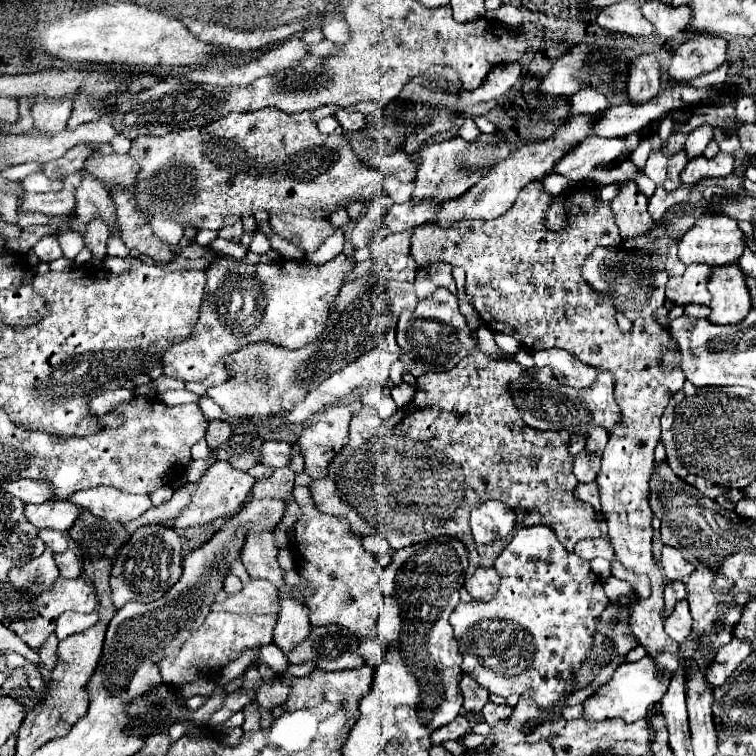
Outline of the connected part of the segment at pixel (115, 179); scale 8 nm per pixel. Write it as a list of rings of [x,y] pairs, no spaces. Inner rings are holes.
[[[131,153],[125,155],[93,155],[85,161],[85,169],[97,177],[99,181],[107,183],[107,185],[133,185],[133,181],[137,179],[137,161],[133,159]]]

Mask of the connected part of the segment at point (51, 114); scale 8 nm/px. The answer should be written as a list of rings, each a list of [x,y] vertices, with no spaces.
[[[39,97],[33,103],[33,121],[39,133],[59,133],[67,127],[67,119],[73,111],[73,97],[47,99]]]

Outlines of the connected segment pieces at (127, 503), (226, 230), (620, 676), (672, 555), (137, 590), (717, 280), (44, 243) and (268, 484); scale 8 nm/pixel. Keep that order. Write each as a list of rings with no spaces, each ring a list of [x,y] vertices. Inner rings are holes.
[[[95,487],[87,491],[77,491],[71,497],[73,503],[89,509],[95,517],[105,521],[119,521],[121,525],[141,517],[153,507],[151,499],[145,495],[131,495],[115,487]]]
[[[237,221],[237,223],[229,225],[229,227],[223,227],[223,229],[219,231],[219,237],[227,239],[227,241],[235,241],[235,243],[239,243],[241,233],[243,233],[243,225],[241,225],[241,221]]]
[[[649,657],[619,665],[613,671],[611,679],[605,685],[601,685],[601,689],[595,691],[591,697],[587,697],[581,703],[583,705],[583,719],[585,721],[601,721],[601,719],[611,719],[611,717],[621,717],[627,723],[645,719],[649,707],[653,703],[661,701],[661,697],[669,685],[669,679],[659,681],[655,673],[657,673],[657,665]]]
[[[669,545],[663,547],[661,567],[663,567],[663,575],[667,581],[685,581],[691,575],[691,571],[695,569],[693,563],[681,555],[681,551],[677,551],[675,547],[669,547]]]
[[[151,525],[135,531],[121,547],[111,571],[111,599],[115,609],[129,601],[151,603],[161,599],[181,577],[181,541],[175,529]]]
[[[725,265],[725,269],[711,269],[709,275],[709,293],[711,293],[711,315],[709,321],[717,325],[737,325],[749,311],[749,289],[745,275],[739,265]]]
[[[53,235],[43,237],[43,239],[33,247],[33,253],[39,257],[41,263],[51,263],[51,261],[63,257],[63,251],[61,251],[61,247],[59,247],[59,241],[57,241],[57,237],[53,237]]]
[[[288,466],[275,469],[271,477],[257,481],[251,493],[257,499],[275,497],[275,499],[289,501],[291,499],[291,491],[294,489],[294,479],[295,473]]]

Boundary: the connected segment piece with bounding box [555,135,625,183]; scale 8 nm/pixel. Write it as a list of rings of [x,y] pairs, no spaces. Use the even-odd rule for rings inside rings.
[[[593,135],[593,137],[587,137],[585,141],[581,141],[577,145],[577,149],[573,149],[573,153],[565,155],[565,159],[561,163],[557,163],[555,173],[565,175],[571,181],[579,183],[599,165],[607,165],[607,163],[619,159],[623,151],[625,151],[625,137],[605,139],[605,137]]]

